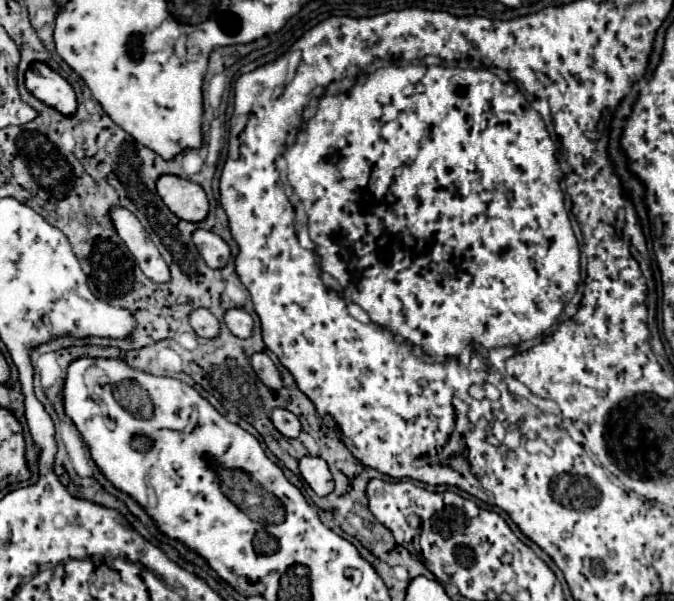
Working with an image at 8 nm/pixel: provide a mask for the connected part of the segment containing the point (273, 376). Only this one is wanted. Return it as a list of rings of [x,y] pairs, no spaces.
[[[254,354],[250,358],[250,364],[254,368],[254,372],[258,374],[258,378],[272,390],[278,390],[282,388],[282,378],[280,378],[280,372],[276,370],[274,362],[266,356],[266,354]]]

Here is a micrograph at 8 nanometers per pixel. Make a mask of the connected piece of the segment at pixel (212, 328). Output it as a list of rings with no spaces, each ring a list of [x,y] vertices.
[[[192,310],[192,314],[190,314],[190,326],[202,338],[214,338],[218,334],[218,330],[220,330],[220,324],[212,316],[210,310]]]

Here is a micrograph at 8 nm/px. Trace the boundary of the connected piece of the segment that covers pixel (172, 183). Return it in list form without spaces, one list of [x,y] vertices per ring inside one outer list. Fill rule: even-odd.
[[[164,174],[156,182],[156,190],[162,202],[182,220],[200,222],[208,214],[208,198],[202,186],[184,180],[180,176]]]

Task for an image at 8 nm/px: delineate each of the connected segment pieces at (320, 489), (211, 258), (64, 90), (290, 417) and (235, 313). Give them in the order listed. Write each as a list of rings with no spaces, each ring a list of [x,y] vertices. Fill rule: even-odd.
[[[304,456],[300,460],[300,474],[306,480],[306,484],[318,494],[318,496],[326,496],[334,490],[334,482],[332,482],[332,474],[326,466],[326,462],[318,456]]]
[[[196,230],[192,234],[192,240],[196,244],[196,248],[200,250],[204,262],[210,266],[210,268],[222,268],[228,258],[230,258],[230,248],[228,244],[214,232],[208,232],[208,230]]]
[[[34,62],[28,66],[26,88],[38,100],[42,100],[44,104],[56,108],[58,112],[62,112],[66,116],[74,114],[78,108],[72,86],[44,62]]]
[[[276,408],[276,410],[272,412],[270,420],[272,420],[274,428],[276,428],[282,436],[286,436],[286,438],[296,438],[296,436],[300,434],[300,422],[298,422],[298,418],[296,418],[292,412],[284,410],[284,408]]]
[[[230,308],[224,314],[224,322],[228,326],[228,330],[238,336],[238,338],[248,338],[254,326],[254,320],[248,312],[244,312],[242,308]]]

